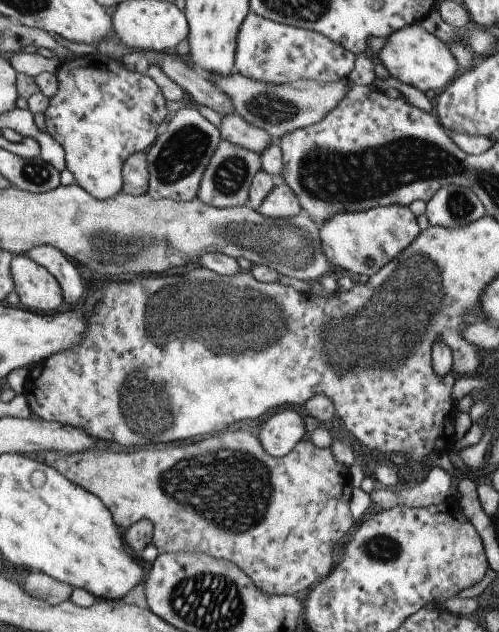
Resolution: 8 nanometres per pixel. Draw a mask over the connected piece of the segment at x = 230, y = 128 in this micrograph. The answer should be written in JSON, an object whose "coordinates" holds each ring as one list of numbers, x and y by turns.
{"coordinates":[[238,114,220,116,217,129,222,139,256,153,260,153,271,139,263,129,248,123]]}

